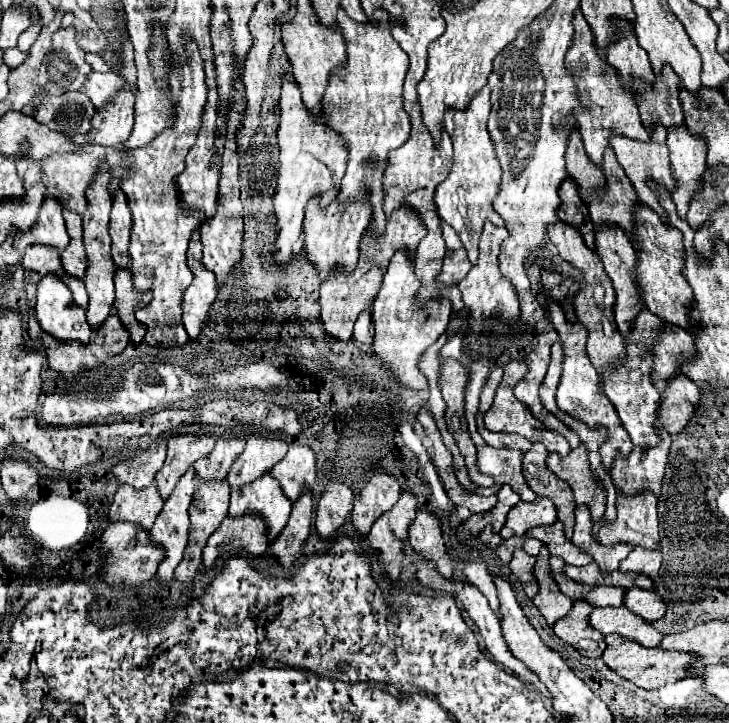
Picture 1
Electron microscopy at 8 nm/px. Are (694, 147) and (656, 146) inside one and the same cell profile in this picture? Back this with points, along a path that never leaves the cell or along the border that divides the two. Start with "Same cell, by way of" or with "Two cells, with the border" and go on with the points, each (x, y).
Two cells, with the border (667, 129), (666, 146), (669, 150), (669, 163), (674, 178), (676, 179), (676, 189), (674, 190), (674, 192), (671, 193)

